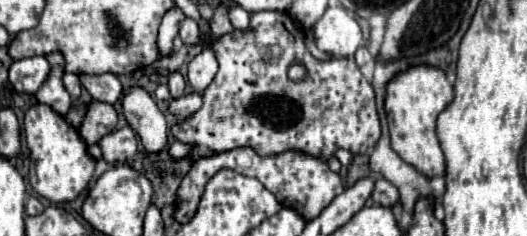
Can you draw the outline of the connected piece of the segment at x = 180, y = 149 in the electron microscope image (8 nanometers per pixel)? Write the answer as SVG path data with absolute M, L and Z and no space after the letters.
M174 140L168 152L170 156L175 159L182 159L189 156L190 150L192 150L192 146L190 146L190 144L182 144L182 142Z

